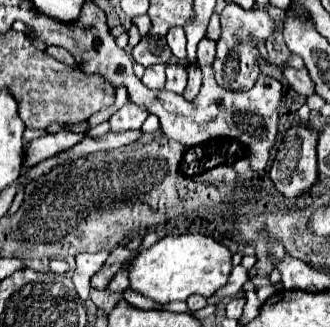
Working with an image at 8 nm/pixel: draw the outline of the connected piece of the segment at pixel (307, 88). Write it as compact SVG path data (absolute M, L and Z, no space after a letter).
M282 70L282 76L288 80L290 88L294 88L302 96L314 94L314 82L308 76L308 70Z

